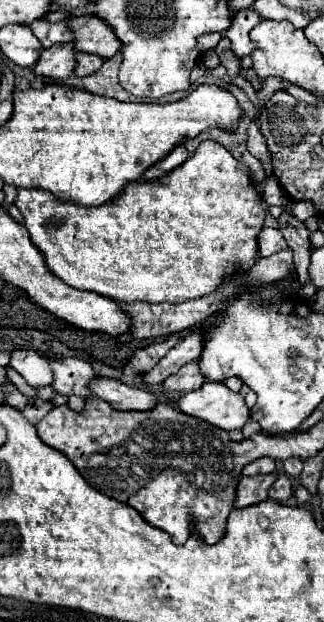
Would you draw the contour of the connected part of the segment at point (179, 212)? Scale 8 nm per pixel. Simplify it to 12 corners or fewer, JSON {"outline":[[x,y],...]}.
{"outline":[[204,140],[154,184],[16,206],[52,274],[186,302],[254,266],[266,208]]}

